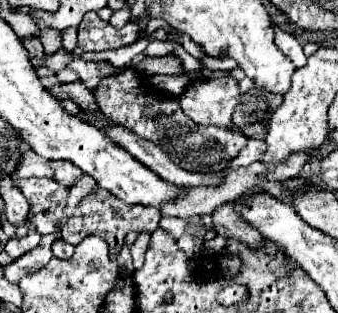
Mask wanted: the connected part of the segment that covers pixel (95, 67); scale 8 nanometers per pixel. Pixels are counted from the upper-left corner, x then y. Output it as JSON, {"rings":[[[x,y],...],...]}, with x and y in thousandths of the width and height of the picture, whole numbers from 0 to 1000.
{"rings":[[[225,182],[198,214],[228,230],[266,291],[287,278],[305,246],[349,240],[364,230],[358,220],[334,224],[331,208],[314,195],[254,198],[237,182]]]}

